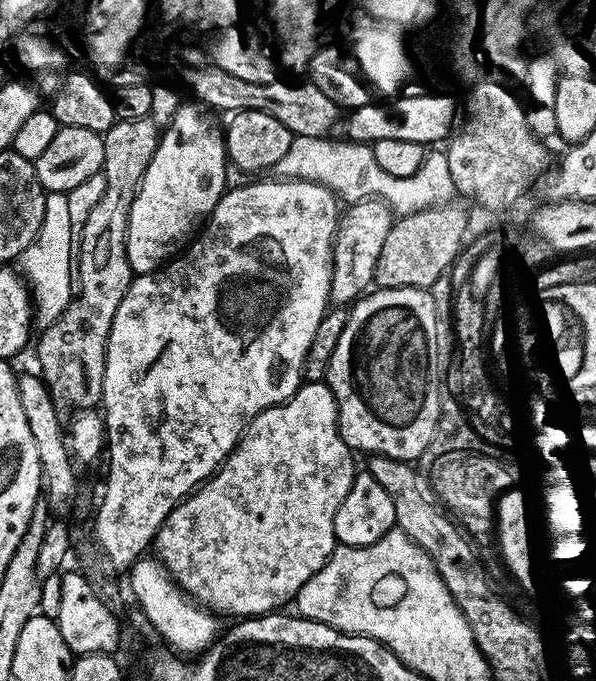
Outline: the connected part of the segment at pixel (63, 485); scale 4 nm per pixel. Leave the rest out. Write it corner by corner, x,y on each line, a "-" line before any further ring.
21,375
16,382
16,389
22,402
22,414
26,414
26,422
30,422
30,434
34,434
34,442
38,446
40,459
40,482
42,496
48,504
64,516
72,508
72,499
76,496
76,472
72,469
74,457
66,443
66,428
60,425
60,412
52,401
49,385
39,375

